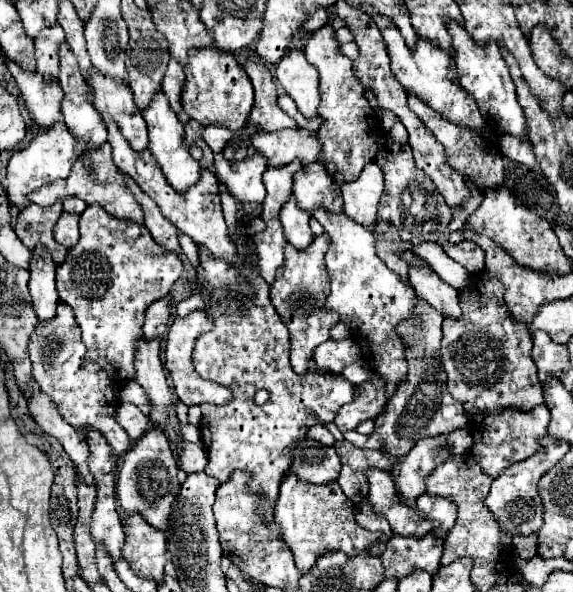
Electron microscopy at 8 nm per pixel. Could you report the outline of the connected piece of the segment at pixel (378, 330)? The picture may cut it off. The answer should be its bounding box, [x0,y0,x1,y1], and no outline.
[312,210,418,398]

